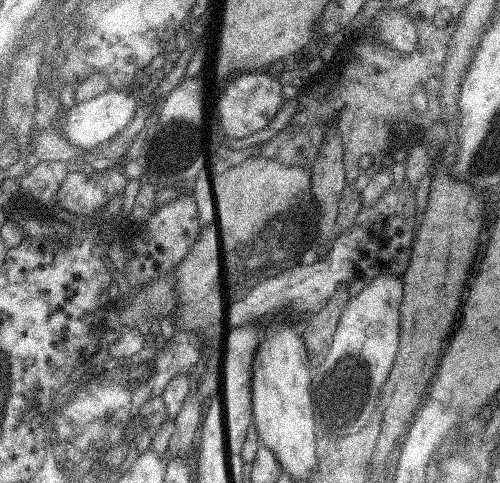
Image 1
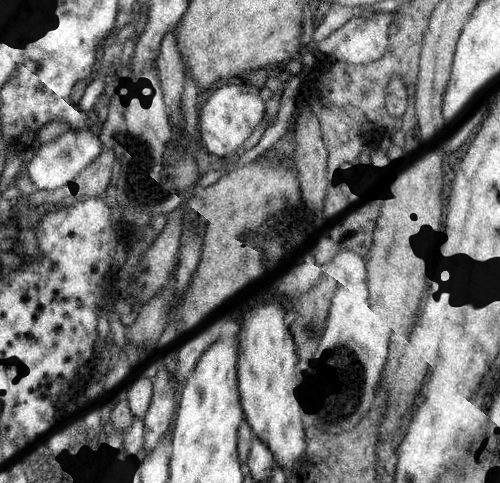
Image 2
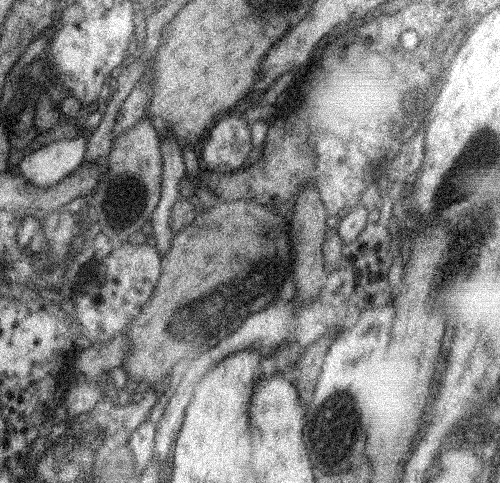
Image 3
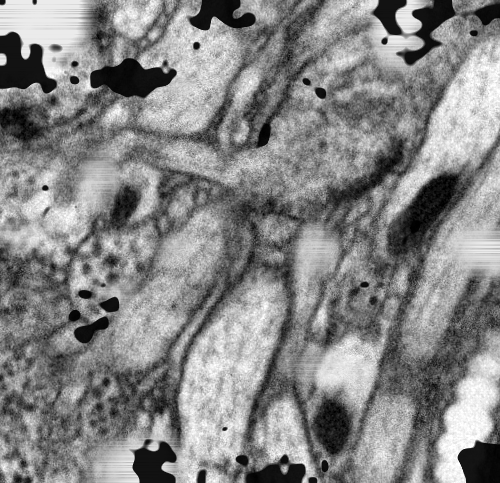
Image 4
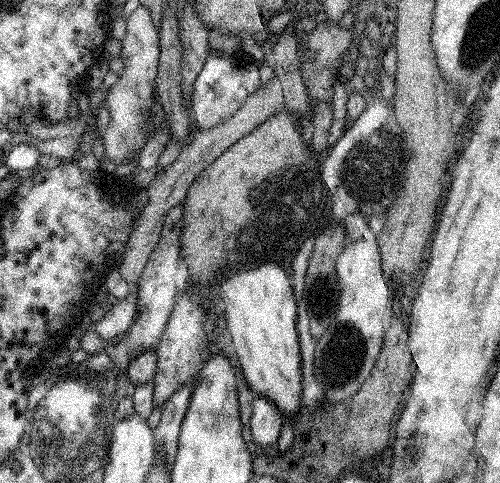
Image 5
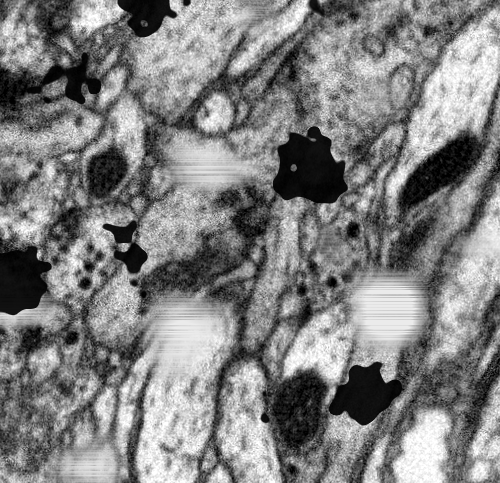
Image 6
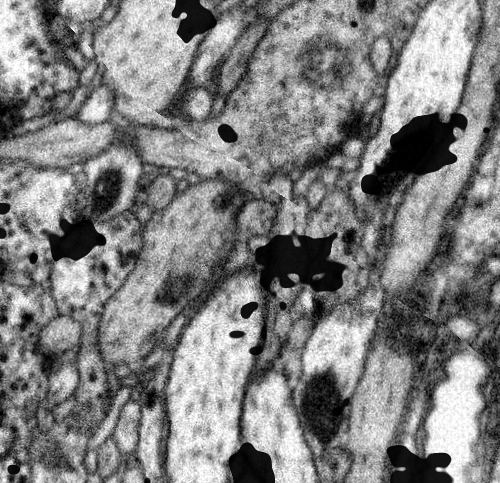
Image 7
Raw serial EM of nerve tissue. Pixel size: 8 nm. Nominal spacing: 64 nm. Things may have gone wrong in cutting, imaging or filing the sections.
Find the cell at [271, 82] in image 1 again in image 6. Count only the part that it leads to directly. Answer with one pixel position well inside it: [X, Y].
[214, 117]

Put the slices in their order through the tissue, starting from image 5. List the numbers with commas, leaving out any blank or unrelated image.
5, 2, 1, 3, 6, 7, 4

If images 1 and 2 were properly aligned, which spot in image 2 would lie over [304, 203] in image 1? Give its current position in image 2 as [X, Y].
[291, 217]

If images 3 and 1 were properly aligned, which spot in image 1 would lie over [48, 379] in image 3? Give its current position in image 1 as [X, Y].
[82, 331]

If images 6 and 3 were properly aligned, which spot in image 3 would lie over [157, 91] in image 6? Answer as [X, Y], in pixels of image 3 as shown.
[169, 130]

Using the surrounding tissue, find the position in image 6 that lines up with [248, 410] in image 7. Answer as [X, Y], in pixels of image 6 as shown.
[224, 412]

